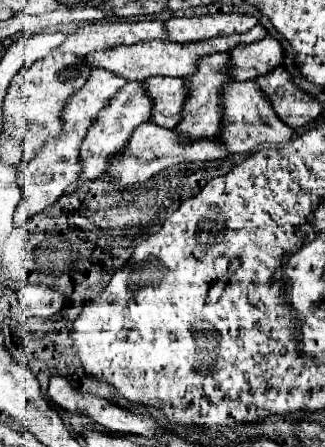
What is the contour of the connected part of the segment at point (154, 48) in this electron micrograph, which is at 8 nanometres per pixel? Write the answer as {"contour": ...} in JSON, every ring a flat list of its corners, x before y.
{"contour":[[258,24,246,34,234,34,234,36,218,36,210,40,200,40,200,42,172,42,172,40,144,40,132,46,118,46,116,50,110,52,94,52,88,54,86,60,92,66,106,68,112,72,118,72,126,80,146,80,150,76,172,76,172,78,186,78,194,76,198,72,198,60,208,54,218,54,218,52,228,52,240,44,252,44,254,40,262,40,268,34,268,30]]}

